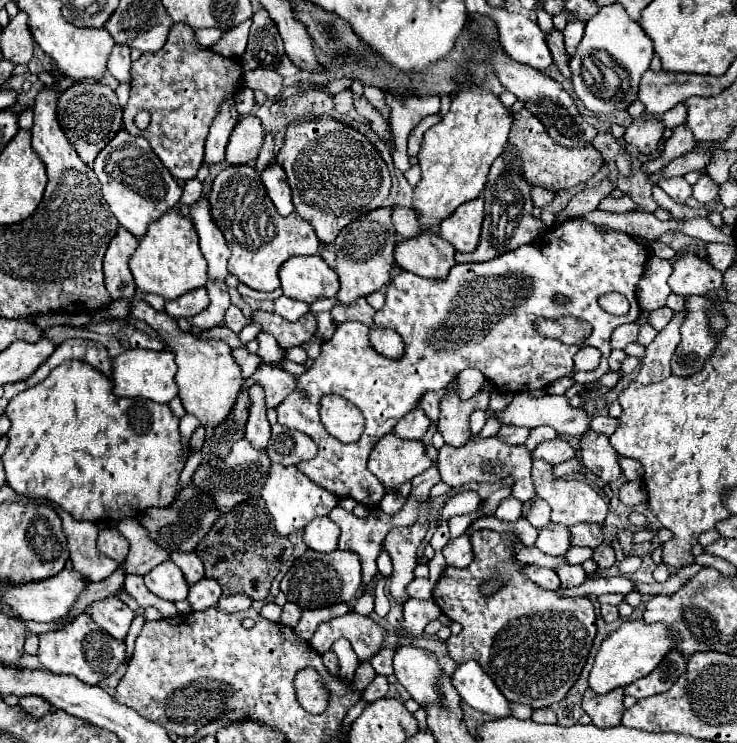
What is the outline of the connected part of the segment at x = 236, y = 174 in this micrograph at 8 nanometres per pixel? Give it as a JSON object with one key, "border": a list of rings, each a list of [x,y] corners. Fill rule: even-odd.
{"border":[[[249,165],[221,171],[213,181],[209,203],[213,219],[231,249],[229,273],[255,291],[275,291],[279,287],[277,271],[289,257],[315,255],[319,251],[319,239],[311,225],[295,211],[289,217],[281,217],[263,189],[259,173]]]}

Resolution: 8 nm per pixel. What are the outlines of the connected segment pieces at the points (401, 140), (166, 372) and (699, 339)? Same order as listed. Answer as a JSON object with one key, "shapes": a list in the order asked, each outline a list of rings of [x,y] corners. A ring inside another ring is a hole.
{"shapes":[[[[385,95],[385,99],[391,107],[391,133],[395,137],[393,163],[401,171],[407,171],[411,167],[409,157],[407,157],[407,137],[419,125],[419,121],[423,117],[439,113],[439,95],[407,97],[405,101],[399,101],[391,95]]],[[[129,349],[113,359],[113,395],[117,397],[141,397],[157,403],[169,403],[177,397],[175,385],[175,355],[171,351],[147,351],[147,349]]],[[[685,297],[685,319],[681,323],[681,343],[677,345],[671,371],[673,375],[693,375],[703,367],[705,359],[715,349],[715,339],[707,325],[707,311],[711,309],[709,297]]]]}

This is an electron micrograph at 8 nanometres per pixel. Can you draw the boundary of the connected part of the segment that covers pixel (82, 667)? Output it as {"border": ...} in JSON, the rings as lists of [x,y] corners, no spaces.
{"border":[[[83,613],[73,623],[69,623],[65,629],[41,635],[37,657],[41,665],[49,669],[51,673],[75,675],[81,681],[99,685],[103,679],[115,673],[121,661],[125,659],[125,643],[117,643],[117,639],[111,639],[107,631],[103,631],[97,623],[93,623],[93,619],[87,613]]]}

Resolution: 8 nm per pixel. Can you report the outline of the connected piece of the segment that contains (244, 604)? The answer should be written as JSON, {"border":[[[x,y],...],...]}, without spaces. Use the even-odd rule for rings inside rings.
{"border":[[[223,595],[219,599],[219,607],[223,607],[223,611],[245,611],[251,607],[251,597],[249,595]]]}

